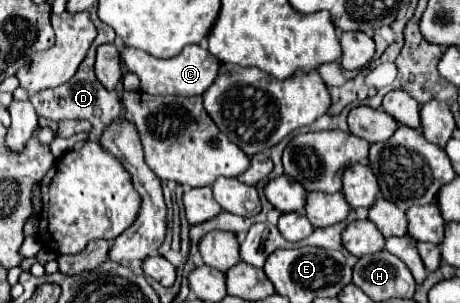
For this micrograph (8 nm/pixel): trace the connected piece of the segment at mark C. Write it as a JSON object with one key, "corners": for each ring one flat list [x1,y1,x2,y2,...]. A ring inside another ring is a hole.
{"corners":[[186,45,182,53,172,59,156,59,138,49,124,49,122,61,130,73,140,77,140,89,148,95,202,95,214,83,220,69,220,61,216,61,216,57,212,57,212,53,200,45]]}

